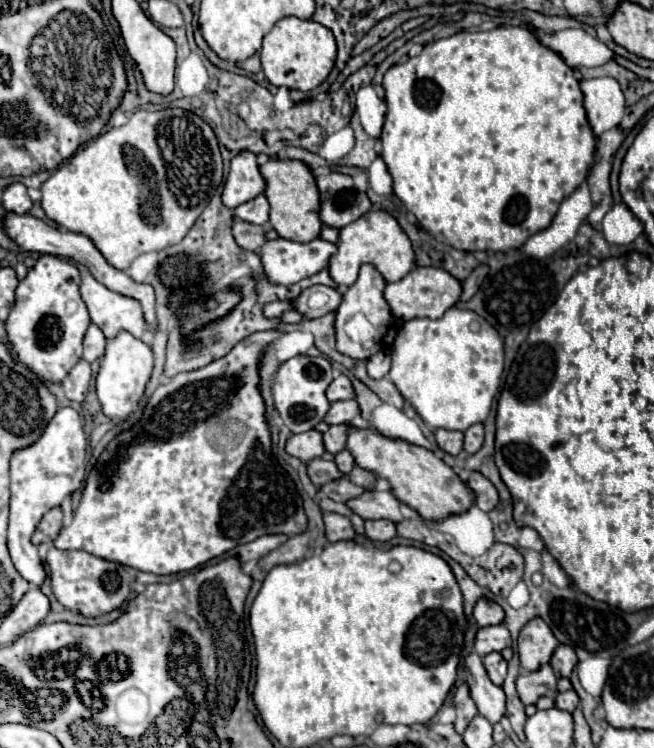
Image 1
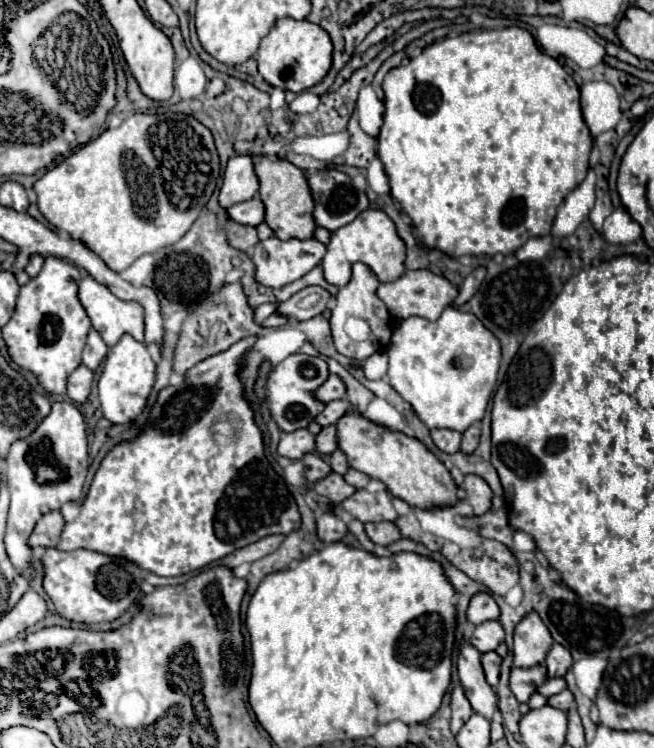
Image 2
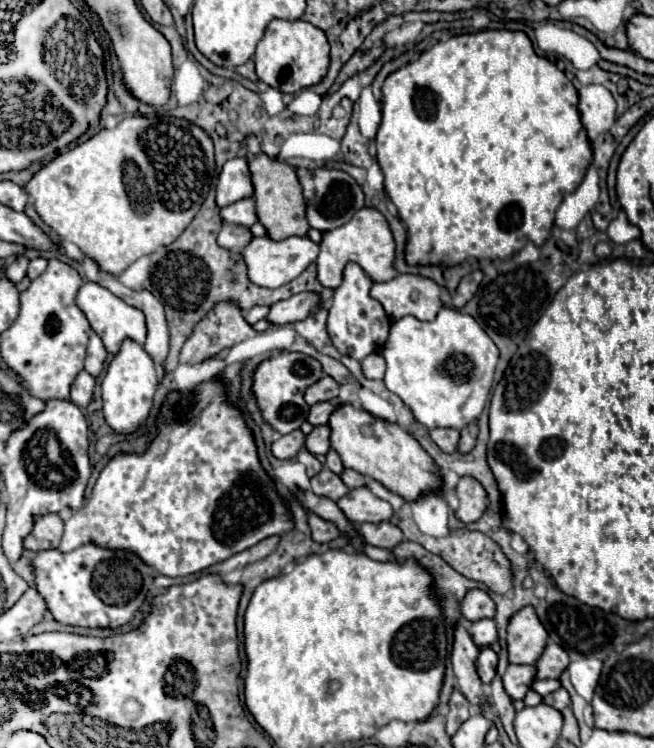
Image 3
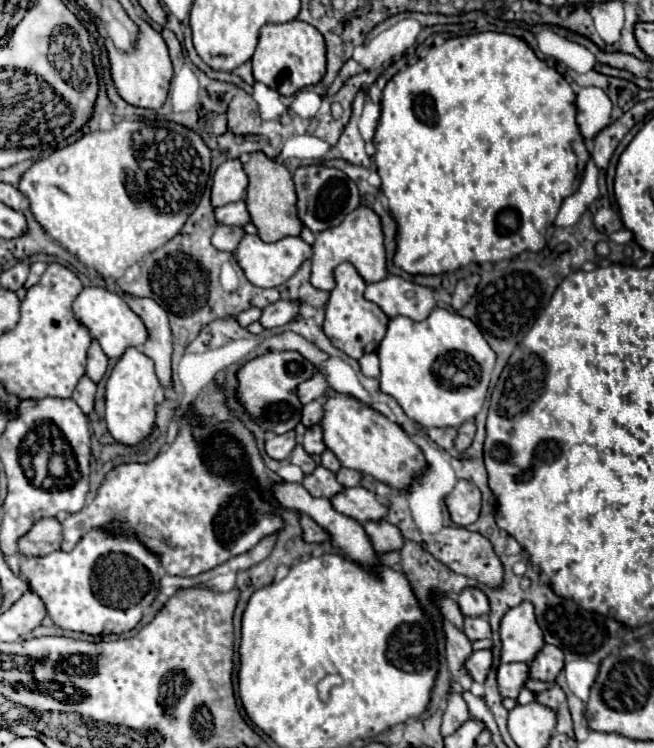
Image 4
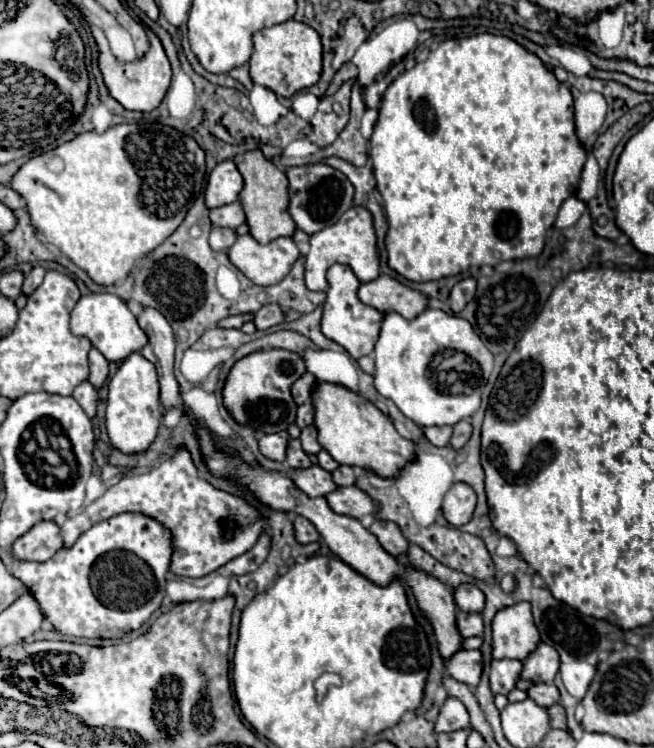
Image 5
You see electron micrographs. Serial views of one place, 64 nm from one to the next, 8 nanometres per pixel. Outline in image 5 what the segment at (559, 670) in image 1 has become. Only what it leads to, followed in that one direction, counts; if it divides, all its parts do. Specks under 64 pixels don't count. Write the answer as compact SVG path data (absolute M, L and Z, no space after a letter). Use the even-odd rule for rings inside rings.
M538 644L538 648L522 664L524 664L522 678L528 678L536 684L538 682L552 684L558 668L560 668L560 656L558 656L556 648L548 646L548 644Z

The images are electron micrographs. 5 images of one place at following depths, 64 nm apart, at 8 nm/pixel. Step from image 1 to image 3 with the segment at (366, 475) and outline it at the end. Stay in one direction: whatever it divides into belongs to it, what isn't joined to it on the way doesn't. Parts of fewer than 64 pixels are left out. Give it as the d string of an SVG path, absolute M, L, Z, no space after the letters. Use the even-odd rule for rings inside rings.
M344 470L344 472L340 474L340 478L344 480L344 484L346 484L348 488L366 486L366 476L362 476L362 474L356 472L356 470Z

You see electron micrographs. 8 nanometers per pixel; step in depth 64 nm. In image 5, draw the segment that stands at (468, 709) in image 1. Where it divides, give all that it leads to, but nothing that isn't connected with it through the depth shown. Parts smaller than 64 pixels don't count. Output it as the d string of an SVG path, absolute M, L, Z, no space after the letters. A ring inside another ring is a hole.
M448 698L440 710L440 716L436 720L436 732L456 732L460 728L466 728L470 724L466 706L458 698Z

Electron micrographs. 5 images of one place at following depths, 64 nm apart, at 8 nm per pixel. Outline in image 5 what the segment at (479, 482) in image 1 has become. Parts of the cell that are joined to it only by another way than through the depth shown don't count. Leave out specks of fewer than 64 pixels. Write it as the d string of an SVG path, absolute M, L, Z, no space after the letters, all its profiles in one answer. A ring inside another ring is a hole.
M456 482L444 496L442 504L444 518L456 528L470 522L474 508L476 508L476 492L472 486L464 482Z

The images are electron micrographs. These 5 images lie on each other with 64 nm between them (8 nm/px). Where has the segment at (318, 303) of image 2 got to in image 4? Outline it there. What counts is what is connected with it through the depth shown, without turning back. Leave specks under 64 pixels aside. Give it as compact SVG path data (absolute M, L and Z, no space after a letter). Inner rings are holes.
M278 300L264 308L264 314L260 318L264 328L278 328L288 322L292 322L300 314L300 302L294 300Z

